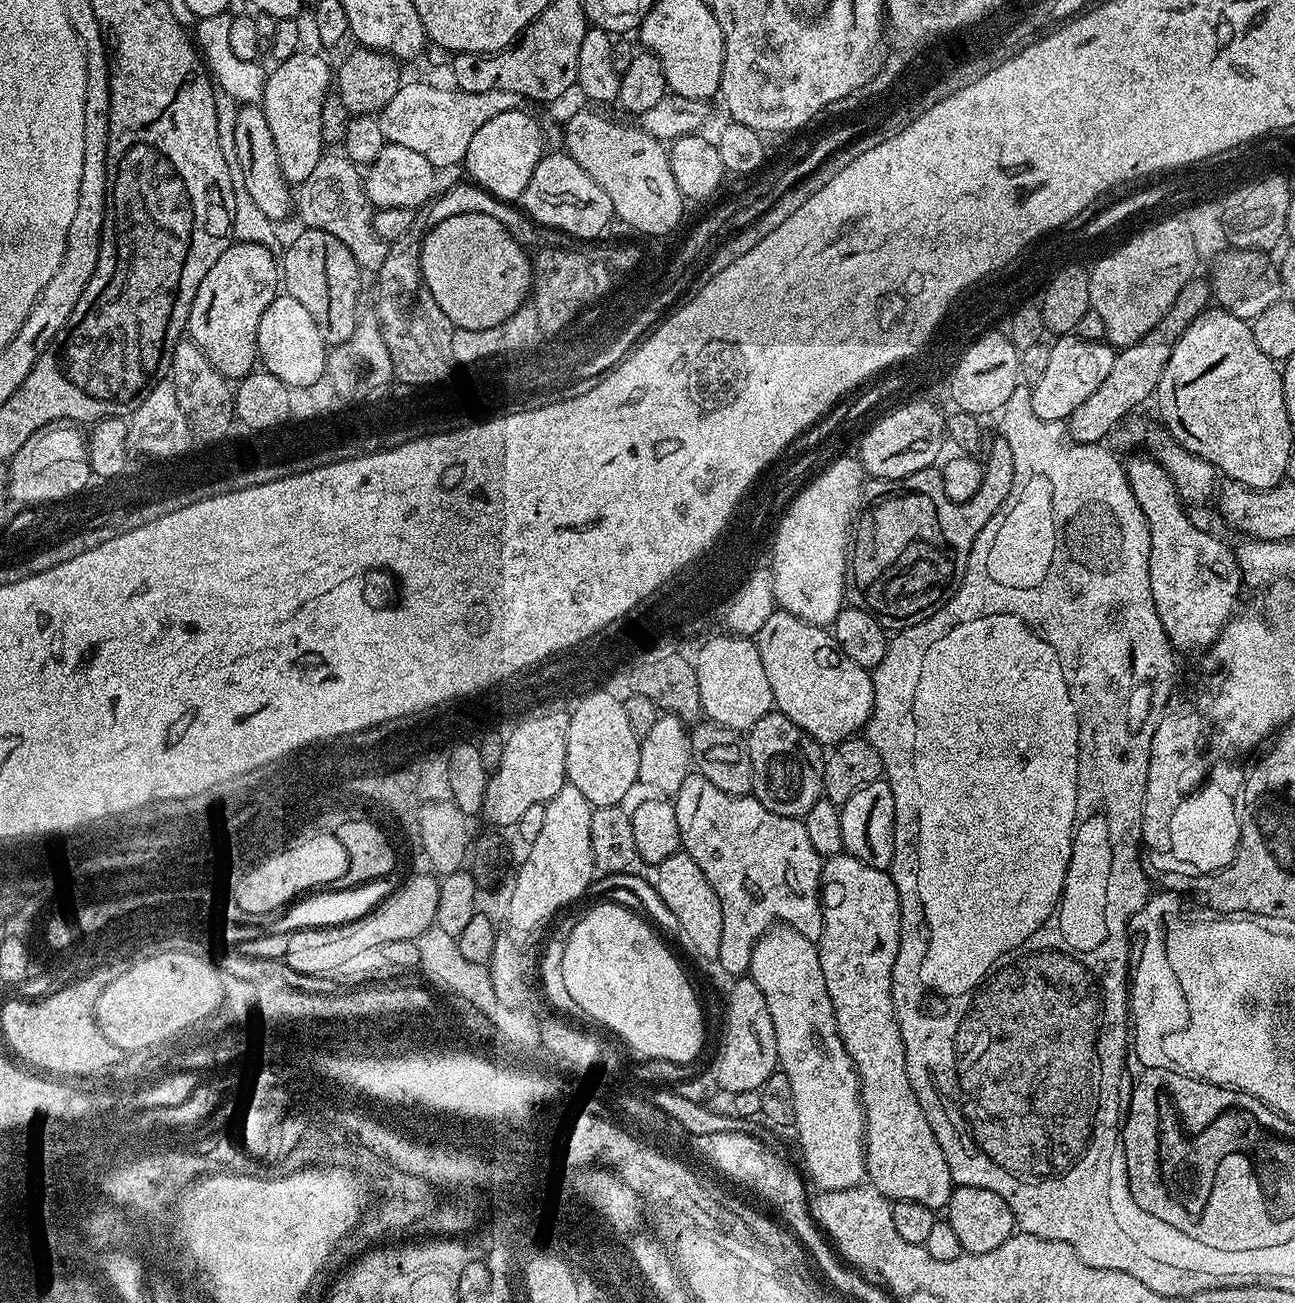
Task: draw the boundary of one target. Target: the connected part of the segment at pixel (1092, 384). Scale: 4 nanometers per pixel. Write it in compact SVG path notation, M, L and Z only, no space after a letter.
M1064 334L1054 339L1053 346L1049 350L1050 359L1047 361L1047 369L1039 385L1032 388L1032 405L1034 414L1043 420L1067 421L1068 417L1106 382L1106 374L1110 374L1114 366L1114 358L1117 349L1107 342L1099 340L1084 340L1075 334Z

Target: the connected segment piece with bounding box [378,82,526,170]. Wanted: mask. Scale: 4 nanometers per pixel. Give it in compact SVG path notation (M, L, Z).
M401 83L398 94L390 98L388 105L378 113L385 141L398 146L406 146L406 150L414 150L422 154L426 162L430 162L437 170L463 165L466 150L470 150L470 142L490 118L498 118L498 114L514 112L525 107L526 101L522 94L510 94L510 90L490 90L489 92L462 92L448 88L435 88L432 84Z

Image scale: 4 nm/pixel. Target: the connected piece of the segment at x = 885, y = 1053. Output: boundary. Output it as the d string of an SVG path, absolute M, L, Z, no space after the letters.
M841 854L827 857L820 869L820 906L824 910L824 925L818 941L822 974L826 978L826 990L830 990L830 1002L834 1006L840 1037L846 1046L848 1057L853 1062L856 1075L860 1078L860 1102L864 1106L864 1166L867 1179L870 1181L871 1187L878 1189L887 1200L918 1202L933 1210L947 1209L948 1199L954 1187L950 1166L946 1162L946 1154L942 1154L942 1146L938 1146L938 1138L934 1138L934 1130L930 1130L930 1122L926 1118L926 1114L922 1114L922 1106L918 1106L918 1098L910 1086L910 1078L906 1074L906 1054L902 1042L902 1030L898 1026L898 1018L892 1001L892 971L900 945L900 895L892 881L891 871L870 866L858 859L857 856Z

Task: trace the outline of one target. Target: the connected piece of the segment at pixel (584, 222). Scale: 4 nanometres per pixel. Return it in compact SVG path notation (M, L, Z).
M551 152L540 157L538 166L534 166L534 174L530 174L530 182L522 197L524 212L535 223L537 220L548 228L557 228L580 240L592 240L602 235L604 227L614 220L606 190L602 190L602 186L598 186L598 182L594 182L594 178L590 178L590 174L586 174L586 170L582 170L582 166L578 166L578 162L574 162L567 152Z

